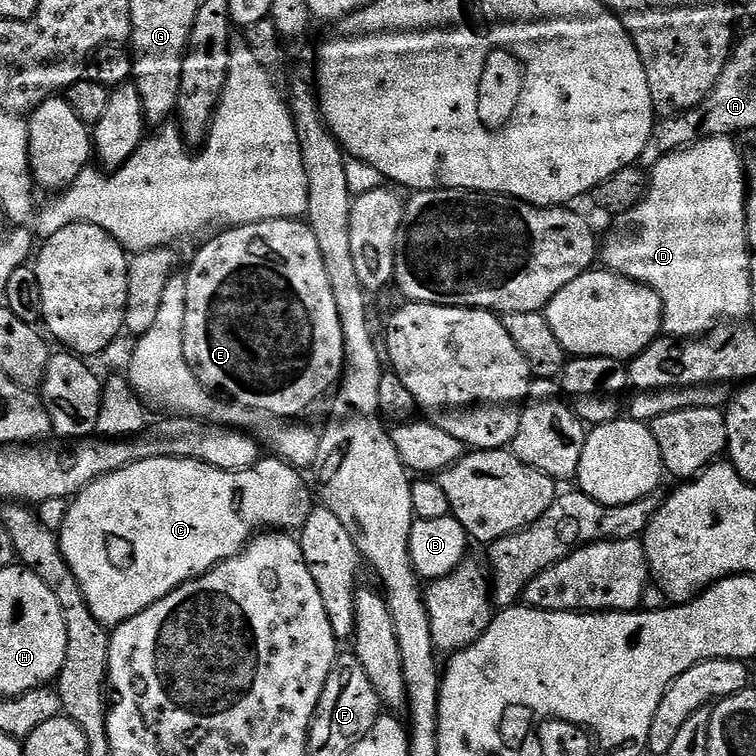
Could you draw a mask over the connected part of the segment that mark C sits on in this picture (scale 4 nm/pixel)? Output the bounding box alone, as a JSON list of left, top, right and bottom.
[58,458,314,630]

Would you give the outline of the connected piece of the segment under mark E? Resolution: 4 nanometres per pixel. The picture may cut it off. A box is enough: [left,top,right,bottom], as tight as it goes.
[184,218,344,417]

